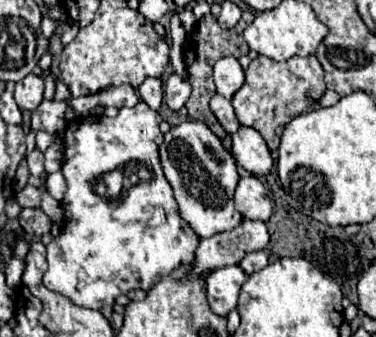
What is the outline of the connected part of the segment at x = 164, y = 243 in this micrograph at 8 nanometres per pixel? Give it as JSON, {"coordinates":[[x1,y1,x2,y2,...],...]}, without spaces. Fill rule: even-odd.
{"coordinates":[[144,101,134,107,122,107,116,117,90,115,80,117,66,127,64,135,64,165,62,175,68,183,66,195,62,199,64,207,64,229,46,246,48,269,44,273,44,285,64,297,74,305,86,309,102,309,112,305,118,295,126,295,136,289,150,289,162,277,170,275,182,263,194,263,194,251,200,237,192,231,188,223,182,221,178,213,178,203,172,195,172,187,166,181,160,165,158,147,164,141,160,131,160,113,150,109],[118,167,148,167,150,179,142,181,126,191,122,199,106,199,96,193,96,183,104,173]]}

